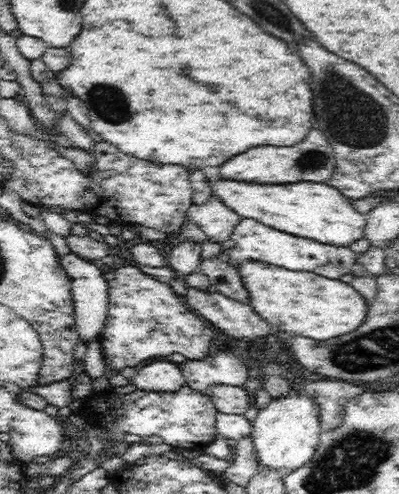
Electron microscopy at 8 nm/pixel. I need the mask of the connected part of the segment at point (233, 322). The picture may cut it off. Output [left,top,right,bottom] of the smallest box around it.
[184,284,272,341]

